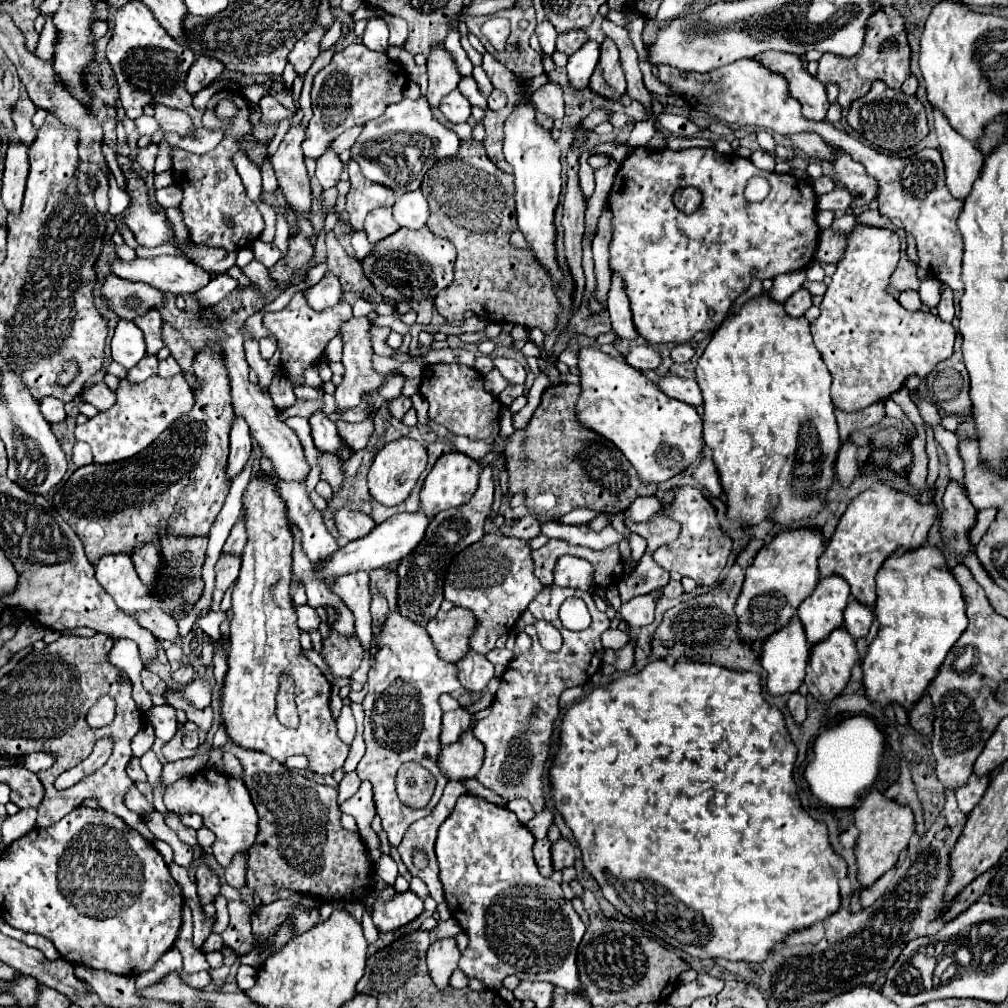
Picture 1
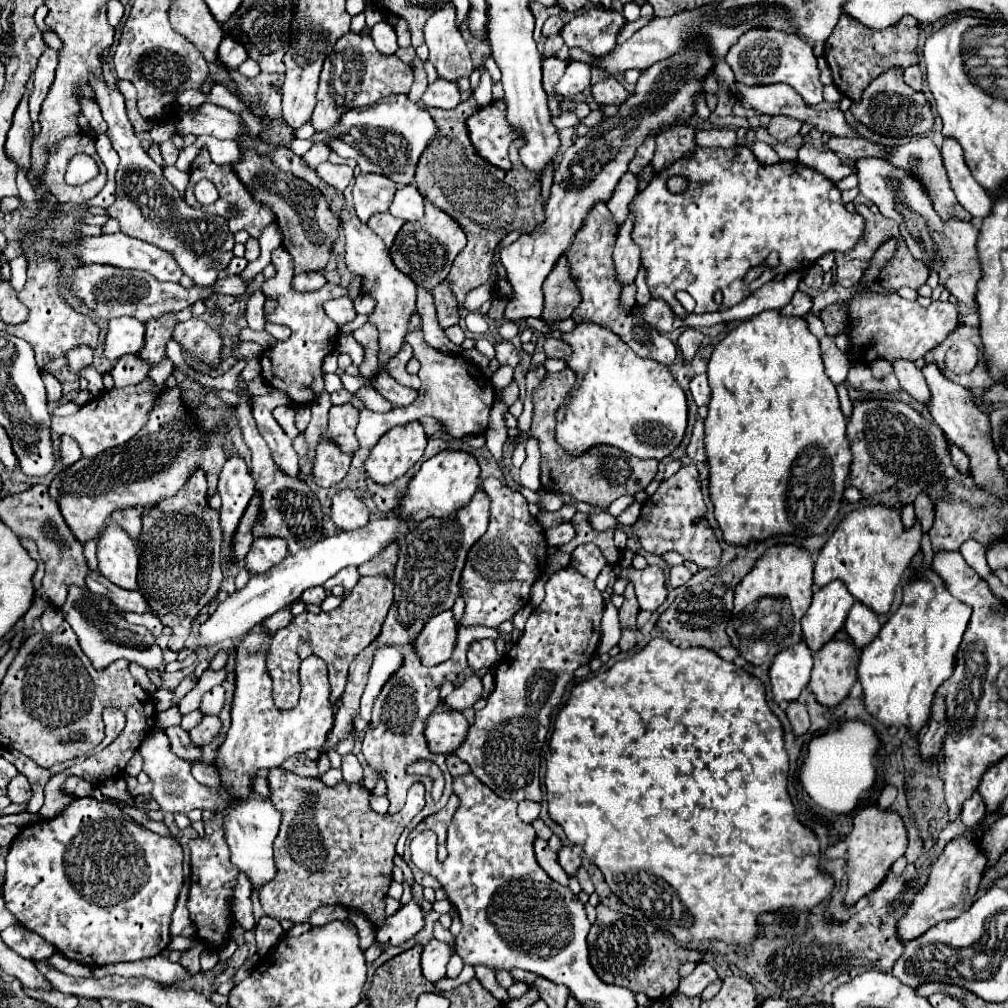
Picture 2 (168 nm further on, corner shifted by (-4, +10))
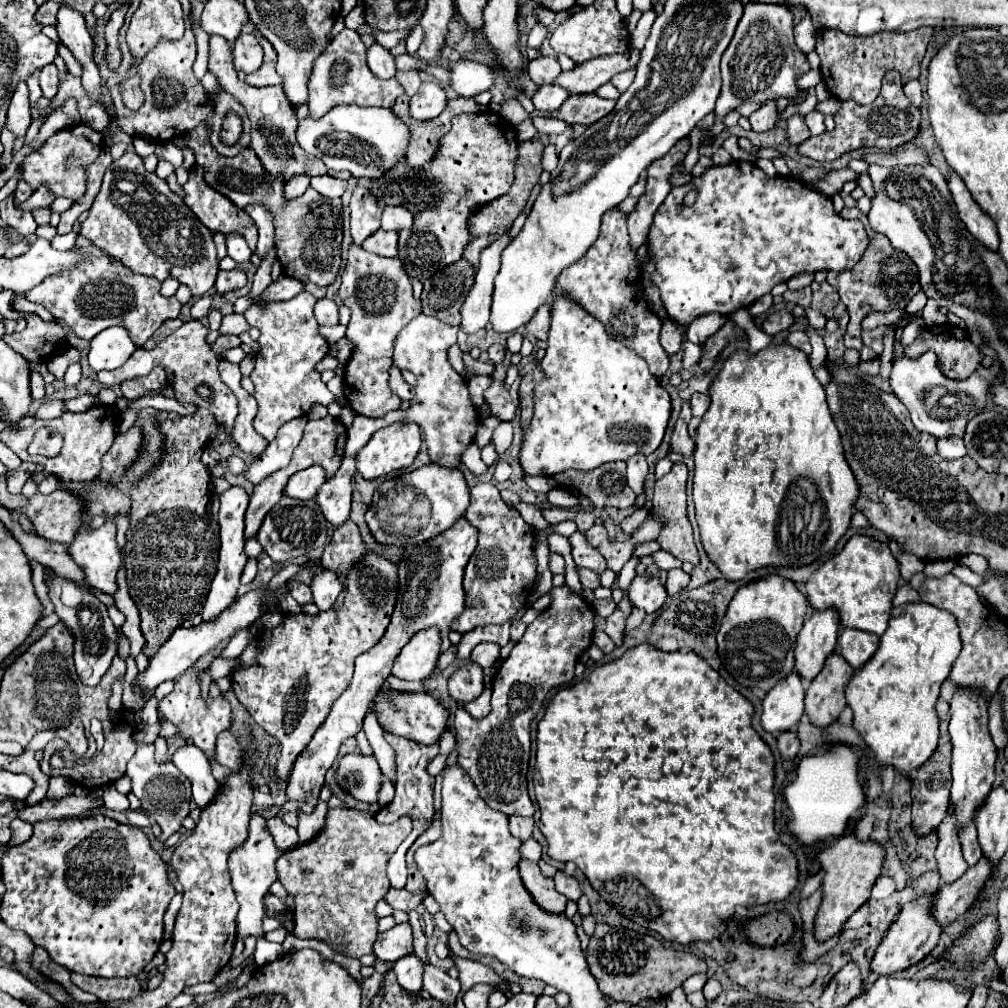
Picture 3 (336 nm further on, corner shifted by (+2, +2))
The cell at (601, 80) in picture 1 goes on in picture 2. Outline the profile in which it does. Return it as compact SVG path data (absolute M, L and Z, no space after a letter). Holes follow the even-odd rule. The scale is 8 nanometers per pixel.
M608 78L608 80L598 82L598 84L592 86L592 98L594 98L594 102L598 102L600 106L610 106L610 104L618 106L618 104L622 104L628 96L630 96L630 92L628 92L620 82L616 82L614 78Z

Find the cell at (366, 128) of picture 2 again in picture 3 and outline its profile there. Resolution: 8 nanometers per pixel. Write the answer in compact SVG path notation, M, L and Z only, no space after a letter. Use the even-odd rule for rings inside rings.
M336 106L320 120L312 120L308 116L298 124L298 142L308 154L320 158L328 170L348 170L354 178L364 180L376 180L390 168L404 162L410 136L410 128L392 108Z

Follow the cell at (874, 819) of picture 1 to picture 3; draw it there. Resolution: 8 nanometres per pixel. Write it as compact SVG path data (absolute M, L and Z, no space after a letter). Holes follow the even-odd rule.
M848 834L848 836L842 836L832 846L828 846L820 854L820 862L822 862L822 868L826 870L826 876L822 884L824 898L816 914L814 930L818 940L828 940L830 936L838 934L844 922L870 898L872 886L882 872L884 846L878 844L876 840L858 840L854 834Z

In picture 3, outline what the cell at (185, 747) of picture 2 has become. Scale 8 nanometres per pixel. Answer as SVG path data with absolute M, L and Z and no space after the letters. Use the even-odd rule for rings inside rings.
M184 744L176 748L176 752L172 754L172 762L192 782L192 798L200 808L204 808L220 788L210 772L210 762L204 750L194 744Z

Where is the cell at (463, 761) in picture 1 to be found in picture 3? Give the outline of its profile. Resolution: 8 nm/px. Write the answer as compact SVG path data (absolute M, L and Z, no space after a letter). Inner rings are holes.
M392 690L390 694L382 694L378 698L376 714L384 730L392 730L392 734L400 734L402 738L408 738L424 746L440 742L442 734L448 730L448 710L430 694L410 694L410 692L396 694Z

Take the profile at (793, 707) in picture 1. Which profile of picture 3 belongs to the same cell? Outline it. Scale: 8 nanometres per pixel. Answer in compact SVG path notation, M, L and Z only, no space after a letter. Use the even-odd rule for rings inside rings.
M794 730L778 734L778 750L782 758L794 758L798 754L798 748L800 748L800 740Z

